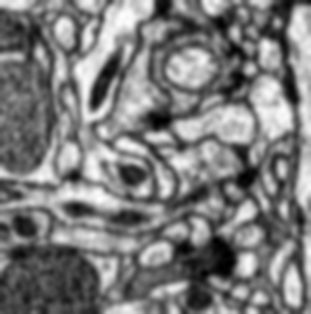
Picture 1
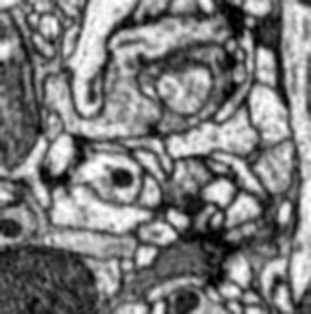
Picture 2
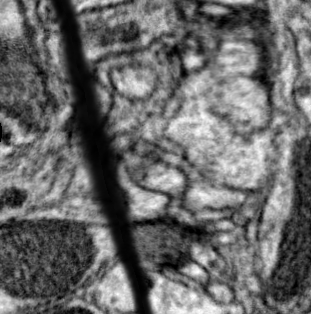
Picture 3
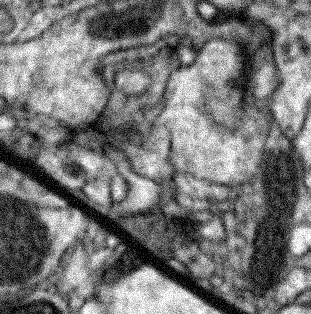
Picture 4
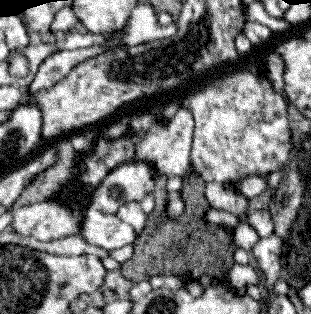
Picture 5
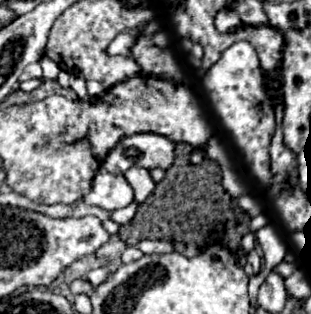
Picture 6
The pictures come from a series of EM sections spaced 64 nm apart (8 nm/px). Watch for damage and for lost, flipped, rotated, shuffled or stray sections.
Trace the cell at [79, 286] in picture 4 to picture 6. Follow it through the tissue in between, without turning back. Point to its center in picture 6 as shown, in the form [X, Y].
[81, 286]

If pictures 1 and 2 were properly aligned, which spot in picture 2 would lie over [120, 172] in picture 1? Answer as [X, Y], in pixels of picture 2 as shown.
[107, 173]

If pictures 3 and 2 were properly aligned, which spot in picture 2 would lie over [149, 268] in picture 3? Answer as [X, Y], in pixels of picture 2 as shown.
[193, 289]

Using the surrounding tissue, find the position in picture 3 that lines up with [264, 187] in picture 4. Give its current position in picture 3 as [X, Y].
[297, 185]

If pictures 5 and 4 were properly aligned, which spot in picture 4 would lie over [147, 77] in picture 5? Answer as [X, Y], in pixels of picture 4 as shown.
[120, 31]

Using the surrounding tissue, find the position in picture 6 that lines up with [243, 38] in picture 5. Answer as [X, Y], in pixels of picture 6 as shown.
[226, 12]

